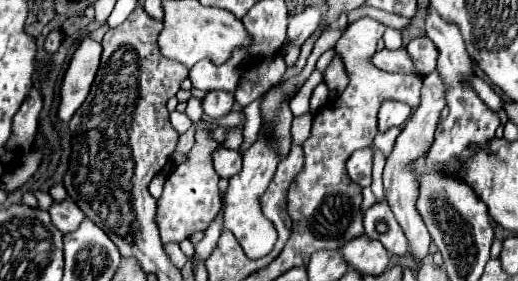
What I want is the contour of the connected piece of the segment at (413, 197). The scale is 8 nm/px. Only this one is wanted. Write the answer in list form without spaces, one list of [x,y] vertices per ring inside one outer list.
[[[433,71],[431,75],[423,77],[423,89],[421,89],[421,105],[417,107],[417,111],[411,115],[409,123],[405,123],[403,131],[397,137],[397,143],[391,151],[391,155],[387,157],[385,163],[385,171],[383,171],[383,187],[385,187],[385,201],[389,203],[389,207],[393,209],[399,225],[403,227],[407,241],[409,241],[409,251],[415,263],[421,263],[427,255],[429,255],[429,245],[431,245],[431,237],[429,231],[423,223],[423,219],[419,217],[417,211],[417,197],[419,197],[419,177],[413,169],[413,161],[417,157],[421,157],[433,143],[433,133],[439,121],[439,115],[443,111],[445,103],[445,93],[447,87],[443,85],[443,79],[439,77],[439,71]]]

